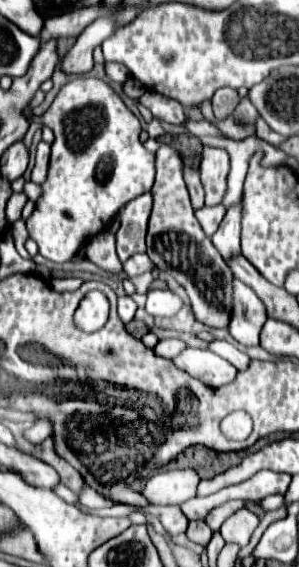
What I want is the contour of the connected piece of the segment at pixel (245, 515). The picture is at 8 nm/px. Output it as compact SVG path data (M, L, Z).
M241 508L223 522L221 536L225 538L225 542L233 542L239 548L245 548L257 526L259 526L259 518L251 510Z

